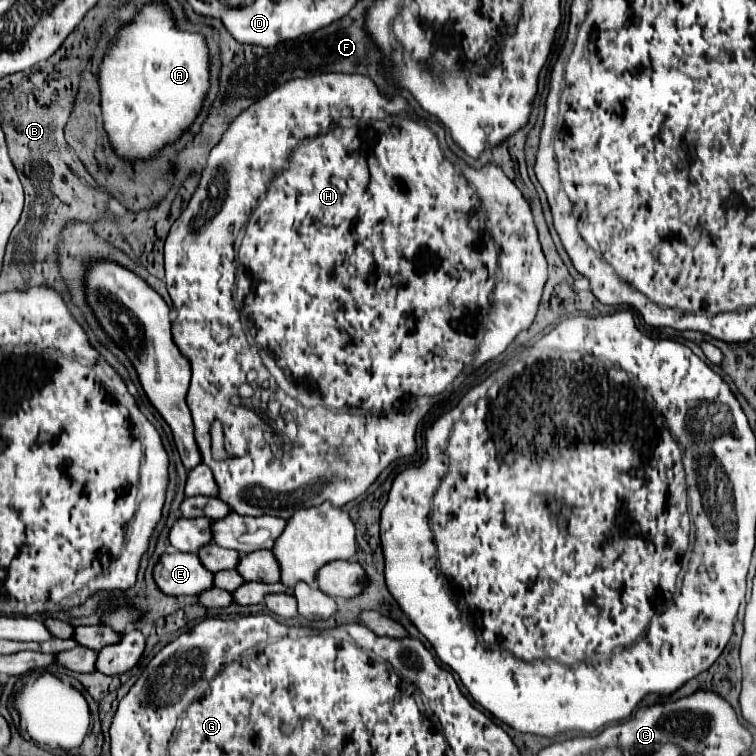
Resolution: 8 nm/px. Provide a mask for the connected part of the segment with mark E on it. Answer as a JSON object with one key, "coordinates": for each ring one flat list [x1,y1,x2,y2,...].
{"coordinates":[[164,552,154,566,156,586,170,596,196,596,212,588,212,572,208,572,196,554]]}

